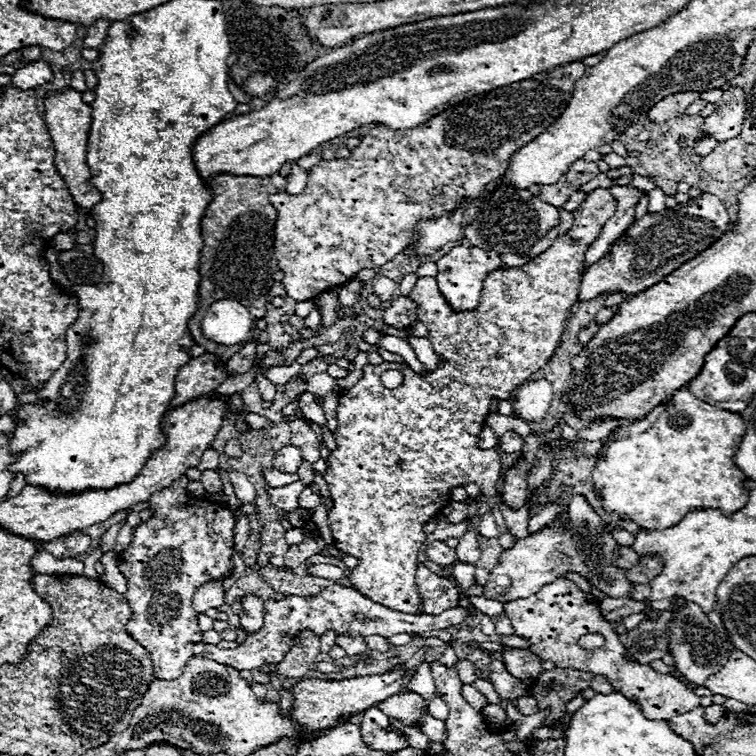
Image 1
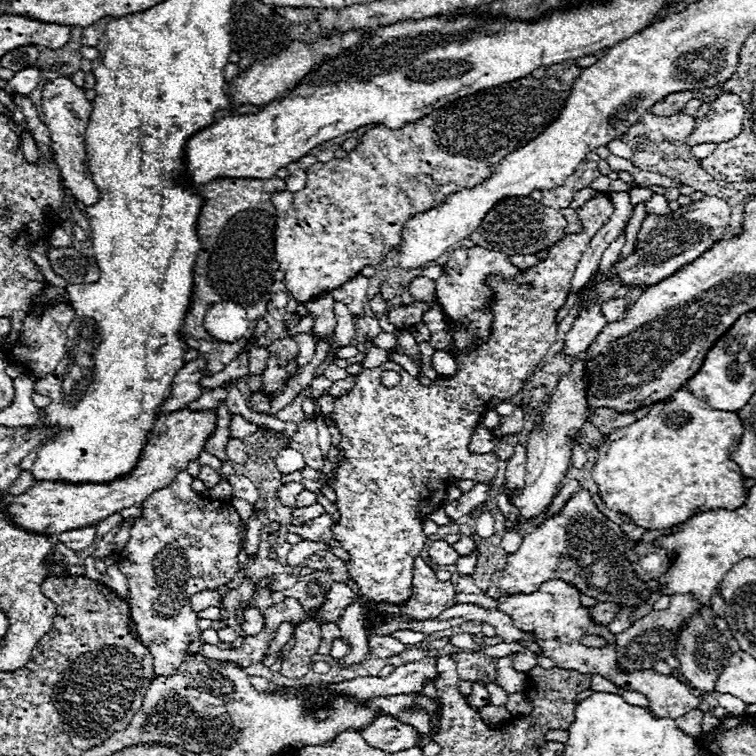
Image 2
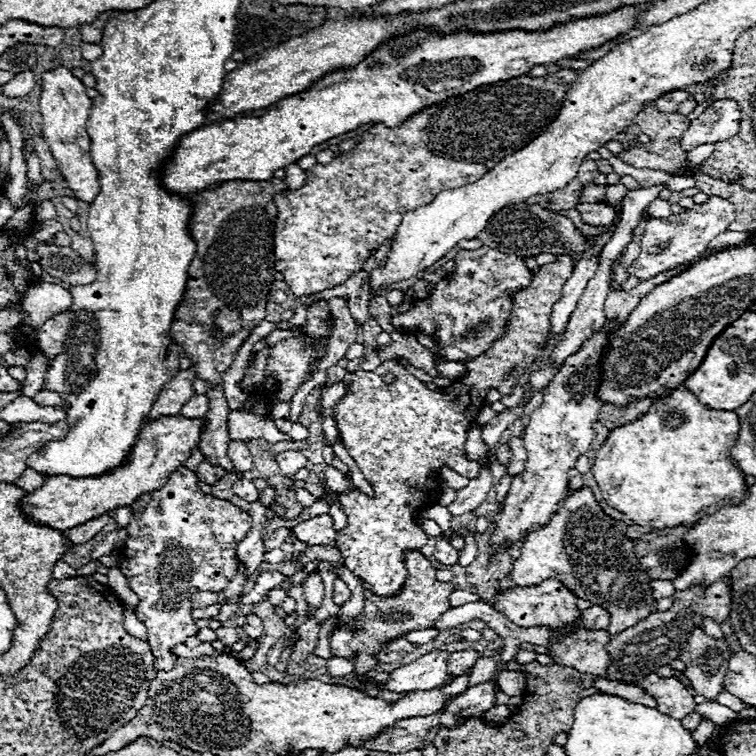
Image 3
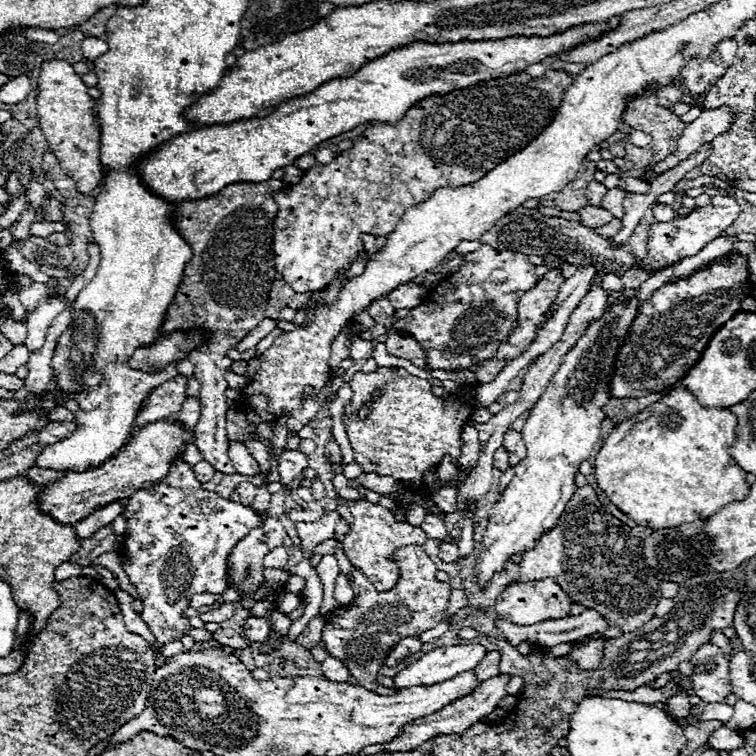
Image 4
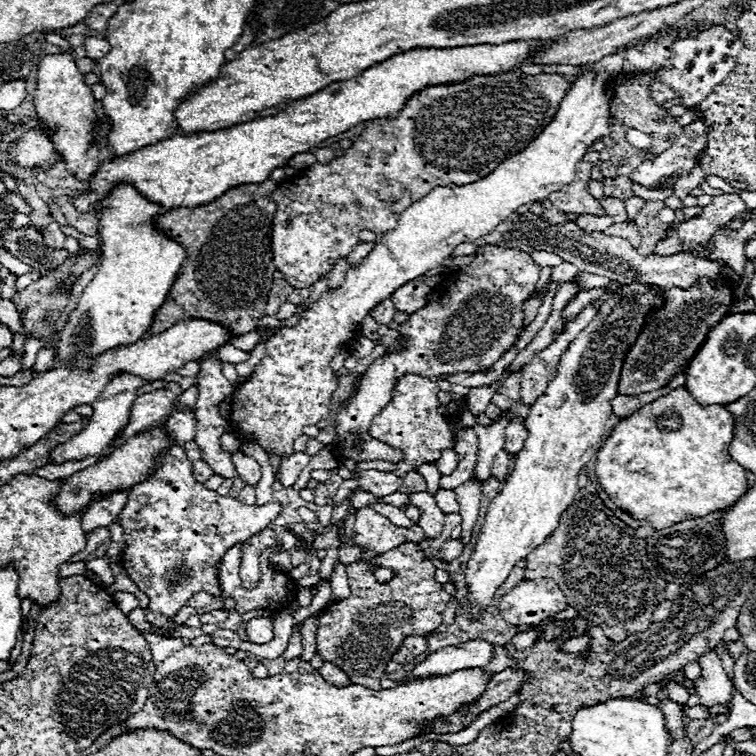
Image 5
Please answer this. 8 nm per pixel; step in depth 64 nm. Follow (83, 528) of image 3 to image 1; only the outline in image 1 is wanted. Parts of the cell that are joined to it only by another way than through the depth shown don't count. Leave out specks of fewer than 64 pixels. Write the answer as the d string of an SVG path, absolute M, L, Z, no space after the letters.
M72 532L68 536L64 536L64 542L66 542L66 548L68 548L68 558L80 554L80 552L86 552L90 548L90 536L88 534L82 534L82 532Z

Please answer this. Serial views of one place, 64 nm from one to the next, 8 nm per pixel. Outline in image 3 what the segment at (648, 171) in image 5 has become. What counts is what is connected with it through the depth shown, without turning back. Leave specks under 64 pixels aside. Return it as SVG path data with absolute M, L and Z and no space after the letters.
M718 100L710 104L704 114L690 122L686 134L682 134L682 150L692 150L700 144L712 144L718 140L728 140L738 132L740 108L732 100Z

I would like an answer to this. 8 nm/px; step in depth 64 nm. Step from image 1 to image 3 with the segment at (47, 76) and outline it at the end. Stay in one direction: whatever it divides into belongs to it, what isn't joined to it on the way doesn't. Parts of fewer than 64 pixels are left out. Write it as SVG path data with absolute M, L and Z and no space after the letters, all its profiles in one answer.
M22 72L2 86L2 94L6 98L22 98L22 96L30 94L32 88L34 88L34 74L32 72Z

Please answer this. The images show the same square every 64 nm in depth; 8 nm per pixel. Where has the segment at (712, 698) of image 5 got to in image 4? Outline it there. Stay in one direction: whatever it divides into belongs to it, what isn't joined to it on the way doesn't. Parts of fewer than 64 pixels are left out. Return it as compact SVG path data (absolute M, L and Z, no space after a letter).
M704 644L690 658L696 666L692 680L694 694L702 698L702 702L724 702L730 690L728 678L728 658L714 644Z

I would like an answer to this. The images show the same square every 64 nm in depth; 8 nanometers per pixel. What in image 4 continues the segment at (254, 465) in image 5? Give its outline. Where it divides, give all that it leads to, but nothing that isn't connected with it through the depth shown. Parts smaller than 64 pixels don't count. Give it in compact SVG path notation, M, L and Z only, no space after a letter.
M232 440L230 448L228 448L228 454L230 454L234 470L238 474L242 474L242 476L258 476L260 474L258 462L248 454L248 450L246 450L246 446L242 442Z

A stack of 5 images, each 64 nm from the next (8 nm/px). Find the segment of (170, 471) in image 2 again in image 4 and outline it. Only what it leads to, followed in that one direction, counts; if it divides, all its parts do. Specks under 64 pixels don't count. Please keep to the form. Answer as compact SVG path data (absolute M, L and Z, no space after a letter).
M160 420L150 426L144 426L134 432L134 438L122 446L118 458L110 458L102 466L84 472L70 472L58 482L48 484L44 494L40 496L40 508L50 514L58 522L80 522L96 508L102 508L114 500L128 500L138 488L148 488L160 482L170 468L170 462L184 454L186 444L194 442L194 432L184 432L178 424Z

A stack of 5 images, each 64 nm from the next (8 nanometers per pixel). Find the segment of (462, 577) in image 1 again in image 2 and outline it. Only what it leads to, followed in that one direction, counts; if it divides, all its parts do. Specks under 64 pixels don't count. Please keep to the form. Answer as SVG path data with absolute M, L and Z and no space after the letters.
M470 552L466 556L460 556L458 562L456 562L456 568L460 574L472 574L474 572L474 566L476 566L476 552Z

